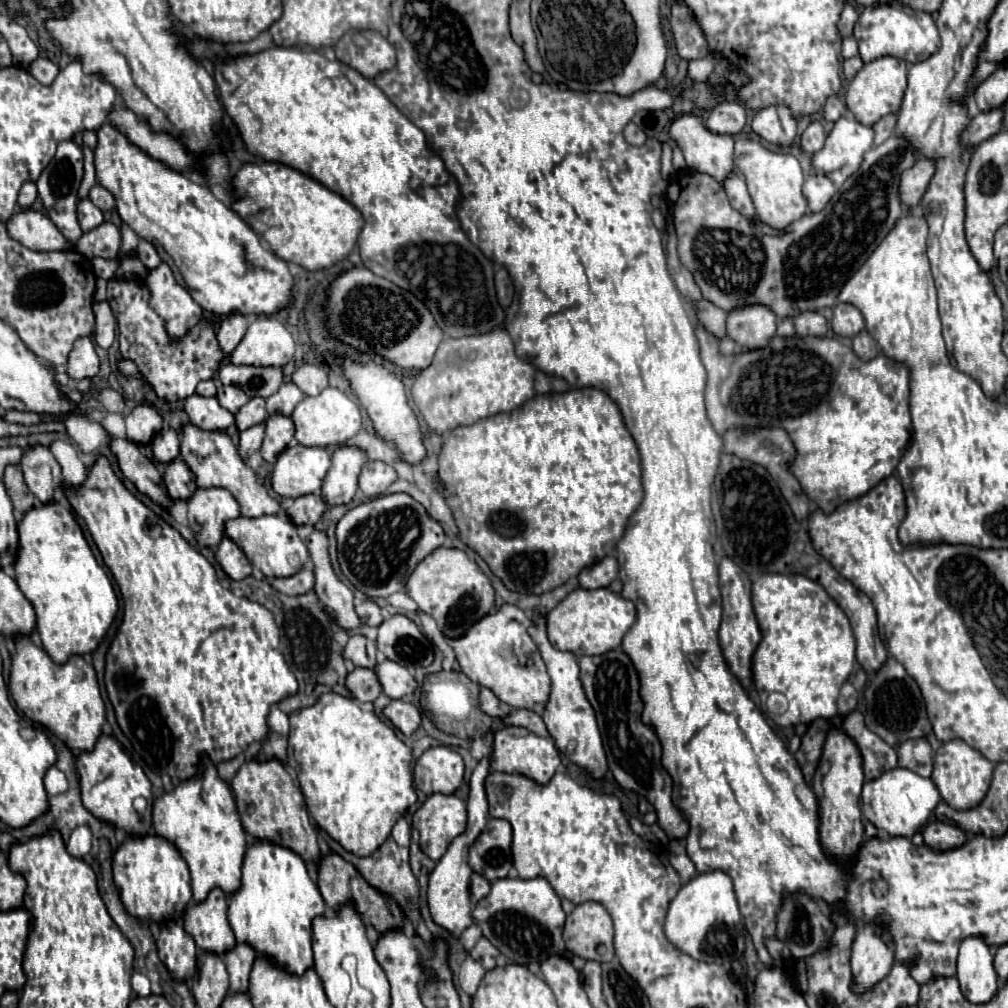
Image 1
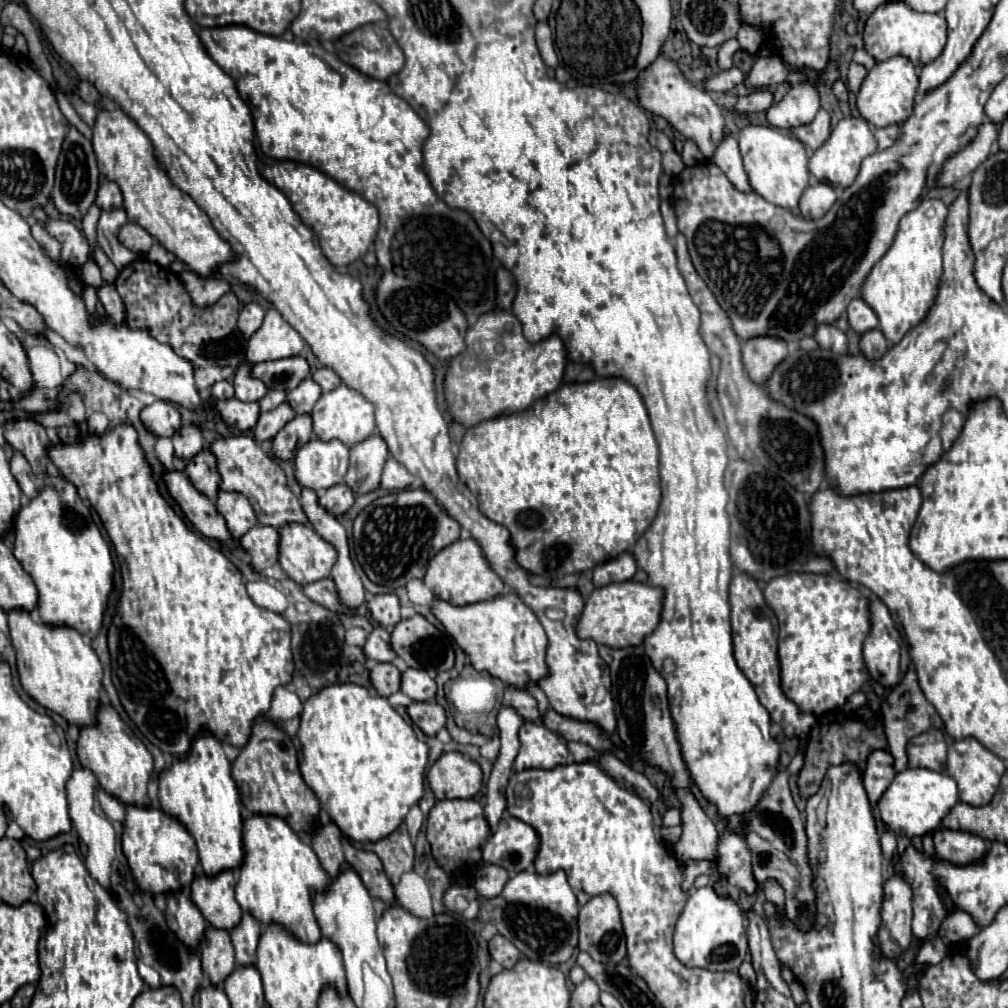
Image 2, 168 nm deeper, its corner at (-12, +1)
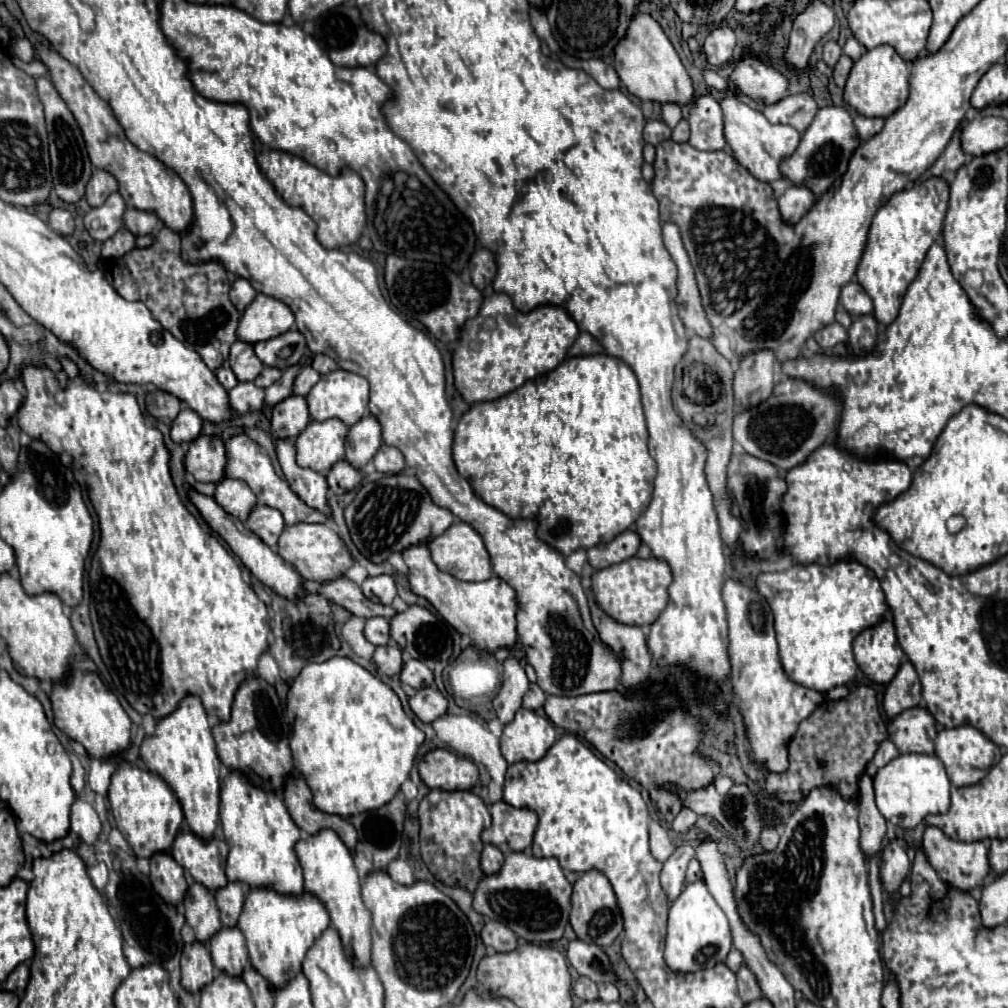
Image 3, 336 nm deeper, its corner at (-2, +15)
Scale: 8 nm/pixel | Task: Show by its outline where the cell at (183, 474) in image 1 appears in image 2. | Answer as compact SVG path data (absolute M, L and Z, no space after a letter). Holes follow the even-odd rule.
M203 449L201 453L197 453L185 467L185 473L189 477L189 481L193 483L193 487L207 495L211 501L215 501L217 493L219 493L219 473L217 473L217 463L215 457Z

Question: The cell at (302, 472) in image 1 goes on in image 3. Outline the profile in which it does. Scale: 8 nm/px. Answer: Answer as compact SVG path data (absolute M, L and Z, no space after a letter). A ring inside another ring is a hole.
M337 419L311 421L307 429L295 439L297 463L317 473L331 469L345 457L347 425Z

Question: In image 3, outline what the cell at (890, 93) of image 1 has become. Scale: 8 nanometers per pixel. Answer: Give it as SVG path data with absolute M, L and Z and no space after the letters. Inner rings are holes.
M879 45L875 49L869 49L867 53L861 55L859 61L853 63L843 97L861 115L885 119L901 105L905 105L909 97L909 67L899 57L899 53L889 45Z

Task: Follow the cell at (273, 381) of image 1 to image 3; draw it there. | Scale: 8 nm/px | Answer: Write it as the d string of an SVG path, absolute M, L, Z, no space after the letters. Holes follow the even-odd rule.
M289 329L281 337L273 337L269 341L255 343L255 355L269 367L287 369L297 365L307 351L305 337L297 329Z

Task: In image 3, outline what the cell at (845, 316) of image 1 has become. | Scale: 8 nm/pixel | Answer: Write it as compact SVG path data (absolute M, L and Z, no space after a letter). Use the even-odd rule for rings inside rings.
M851 281L841 289L841 297L839 303L851 313L851 315L867 315L873 311L873 301L871 297L865 293L865 289L857 283Z

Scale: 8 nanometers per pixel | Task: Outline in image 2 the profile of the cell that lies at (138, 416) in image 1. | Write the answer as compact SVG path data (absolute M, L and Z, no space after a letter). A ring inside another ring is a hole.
M155 401L143 409L143 425L157 437L171 437L179 425L181 425L181 415L179 411L169 403L169 401Z

